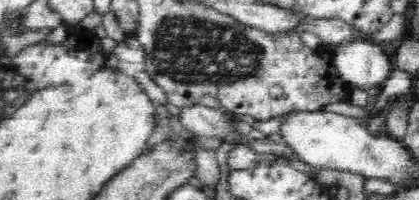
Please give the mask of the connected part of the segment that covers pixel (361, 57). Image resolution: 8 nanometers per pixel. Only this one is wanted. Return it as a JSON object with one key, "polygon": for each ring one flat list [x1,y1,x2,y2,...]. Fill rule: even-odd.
{"polygon":[[360,41,341,44,332,62,341,81,360,91,382,85,392,69,390,58,382,48]]}

